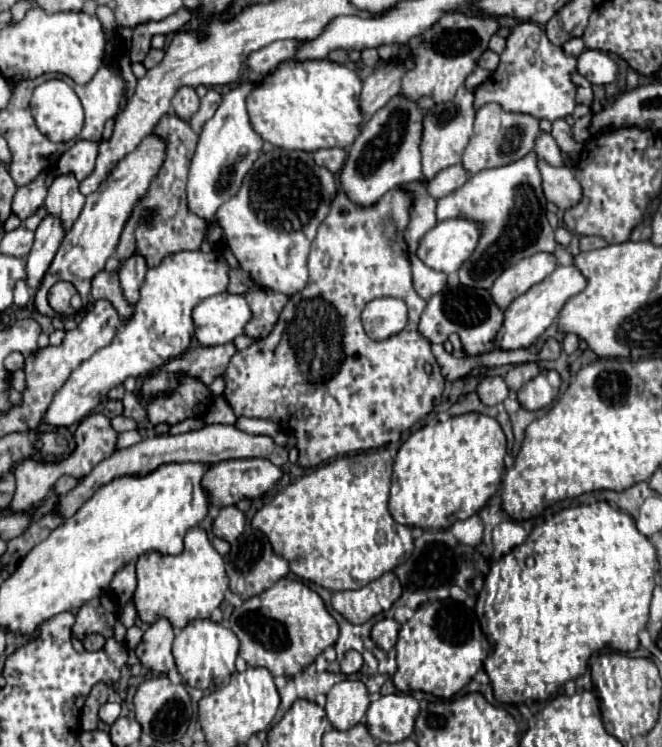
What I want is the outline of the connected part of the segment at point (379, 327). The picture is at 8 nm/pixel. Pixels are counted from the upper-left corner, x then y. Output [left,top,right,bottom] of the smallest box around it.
[363,297,407,341]

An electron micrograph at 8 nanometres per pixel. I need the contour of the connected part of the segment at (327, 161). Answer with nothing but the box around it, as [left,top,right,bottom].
[313,147,347,173]

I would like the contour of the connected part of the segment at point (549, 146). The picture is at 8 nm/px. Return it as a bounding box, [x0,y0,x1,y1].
[535,133,563,165]

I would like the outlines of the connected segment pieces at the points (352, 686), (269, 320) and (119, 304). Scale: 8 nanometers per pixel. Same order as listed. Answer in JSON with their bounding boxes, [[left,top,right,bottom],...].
[[325,679,371,731],[243,285,289,341],[91,271,135,323]]

